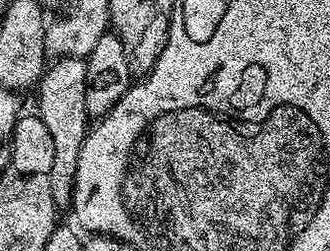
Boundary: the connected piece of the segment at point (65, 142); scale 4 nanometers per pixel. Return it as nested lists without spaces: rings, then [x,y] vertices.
[[[62,57],[55,63],[58,64],[47,75],[45,72],[37,84],[38,108],[36,108],[36,114],[44,121],[45,128],[52,136],[55,149],[51,173],[52,197],[55,198],[57,206],[64,209],[64,207],[69,208],[72,203],[74,178],[80,161],[82,140],[88,134],[88,116],[84,105],[87,85],[86,60],[82,57]]]

